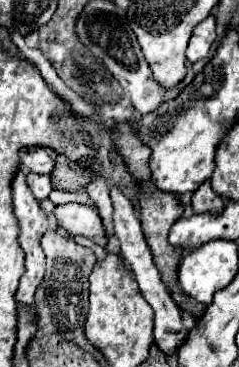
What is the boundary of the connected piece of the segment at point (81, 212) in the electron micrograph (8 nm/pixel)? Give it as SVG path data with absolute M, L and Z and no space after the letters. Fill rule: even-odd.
M79 203L59 205L55 209L55 219L59 231L63 229L67 235L83 235L101 247L107 245L103 221L97 209L93 209L93 205L79 205Z

